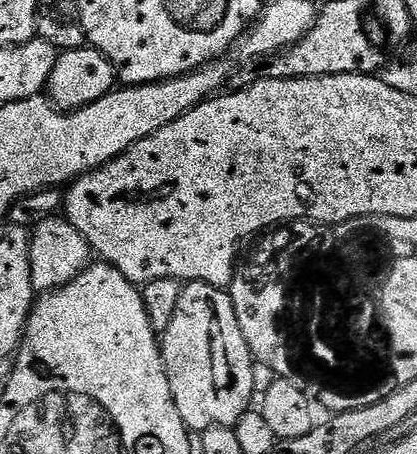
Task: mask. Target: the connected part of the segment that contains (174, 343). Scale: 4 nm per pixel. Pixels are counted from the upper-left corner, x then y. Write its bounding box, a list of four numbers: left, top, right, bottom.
[161,281,256,431]

